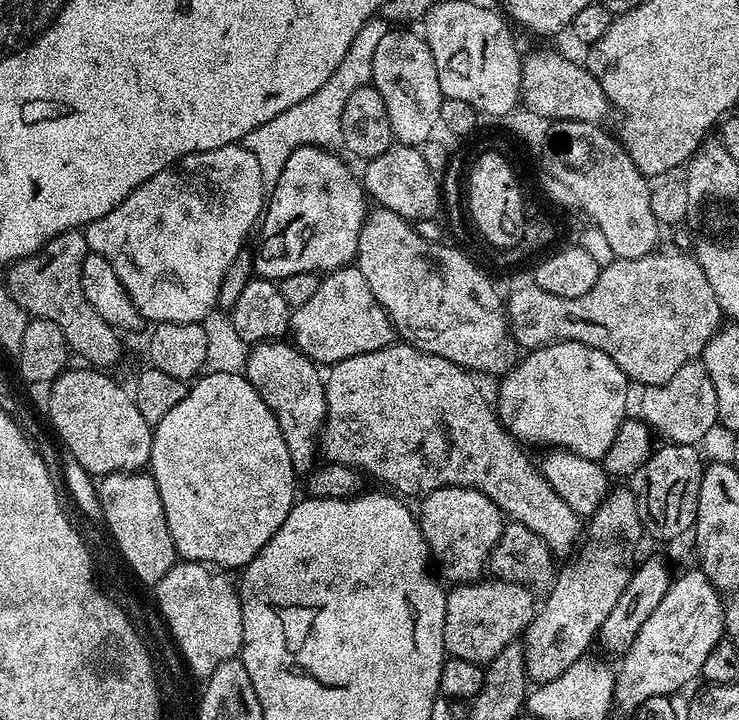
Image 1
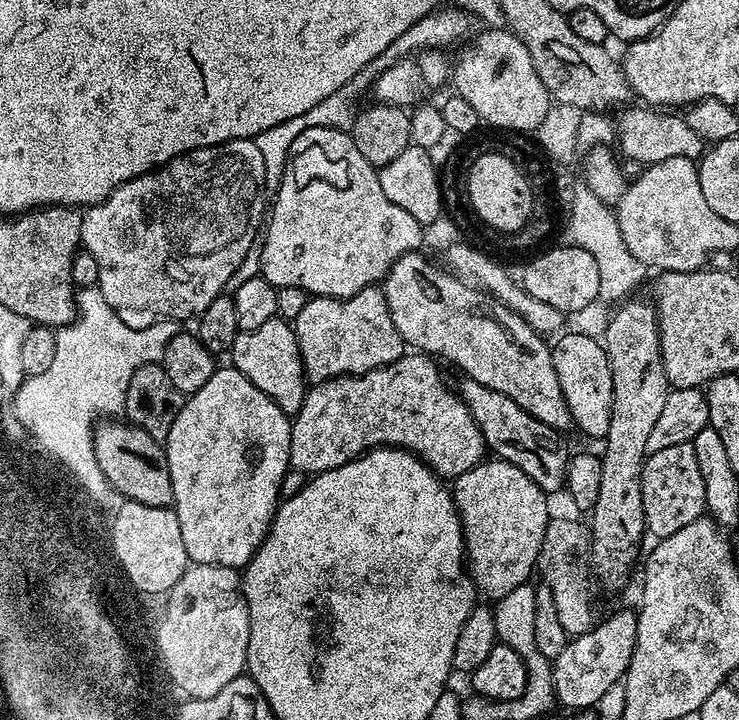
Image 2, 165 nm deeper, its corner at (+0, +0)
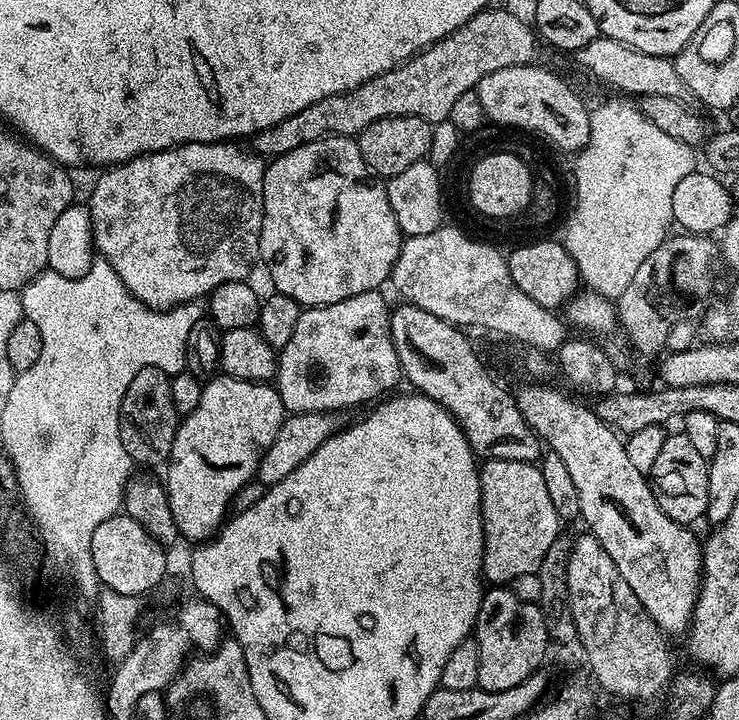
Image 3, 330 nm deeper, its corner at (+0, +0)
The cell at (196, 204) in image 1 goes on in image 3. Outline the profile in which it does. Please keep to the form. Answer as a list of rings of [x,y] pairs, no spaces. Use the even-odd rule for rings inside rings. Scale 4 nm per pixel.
[[[232,142],[218,144],[179,144],[177,148],[167,148],[161,152],[145,152],[143,156],[136,156],[124,164],[111,165],[96,180],[92,188],[92,197],[86,200],[88,213],[92,219],[92,241],[96,244],[97,253],[122,278],[126,290],[134,298],[138,298],[151,308],[173,308],[179,304],[191,304],[207,297],[218,286],[226,282],[244,280],[247,272],[258,264],[260,254],[260,231],[262,230],[262,182],[264,181],[265,161],[251,151],[243,152]]]

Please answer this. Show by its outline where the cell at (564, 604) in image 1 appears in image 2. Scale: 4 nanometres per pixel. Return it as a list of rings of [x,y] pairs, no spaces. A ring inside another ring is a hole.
[[[625,299],[619,305],[621,308],[609,318],[602,335],[612,375],[612,413],[608,434],[602,440],[602,486],[598,489],[598,502],[594,502],[590,513],[590,568],[595,579],[608,588],[618,587],[627,578],[628,571],[635,564],[637,567],[641,555],[640,539],[646,536],[646,529],[640,475],[649,455],[646,442],[662,415],[662,406],[666,406],[670,391],[662,366],[655,303],[632,299]]]

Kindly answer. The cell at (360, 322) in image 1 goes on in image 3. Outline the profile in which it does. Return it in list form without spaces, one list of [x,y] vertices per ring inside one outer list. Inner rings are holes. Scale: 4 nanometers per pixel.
[[[383,291],[363,292],[354,294],[354,298],[346,298],[342,302],[333,304],[323,304],[320,308],[304,308],[298,318],[298,326],[294,326],[294,338],[286,342],[284,348],[279,349],[276,361],[276,374],[274,377],[274,387],[276,393],[282,398],[285,413],[295,414],[298,412],[330,412],[339,413],[339,408],[352,408],[355,404],[364,404],[367,400],[376,402],[385,394],[391,393],[396,383],[401,383],[402,373],[398,362],[398,350],[394,350],[394,338],[390,334],[390,304],[384,301]]]

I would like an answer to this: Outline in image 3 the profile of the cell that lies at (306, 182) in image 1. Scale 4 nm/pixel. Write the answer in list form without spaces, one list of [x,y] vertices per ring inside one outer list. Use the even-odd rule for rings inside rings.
[[[328,136],[325,140],[315,140],[314,142],[306,142],[302,146],[298,146],[298,150],[290,150],[290,154],[282,154],[275,157],[264,169],[264,181],[262,182],[262,230],[260,231],[260,254],[259,259],[262,264],[268,267],[268,276],[272,279],[272,288],[275,291],[286,294],[290,298],[294,298],[294,302],[298,302],[304,308],[320,308],[323,304],[333,304],[334,302],[342,302],[346,298],[354,298],[354,294],[362,294],[363,292],[374,292],[381,287],[380,283],[387,281],[392,274],[392,267],[400,253],[400,245],[402,243],[402,233],[398,222],[394,218],[394,210],[390,210],[390,202],[388,201],[388,189],[379,179],[374,178],[373,173],[368,170],[368,163],[362,158],[360,153],[360,145],[355,139],[347,136]]]

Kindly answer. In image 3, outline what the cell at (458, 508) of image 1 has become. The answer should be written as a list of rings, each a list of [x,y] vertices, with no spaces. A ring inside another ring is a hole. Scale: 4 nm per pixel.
[[[485,459],[480,469],[480,509],[484,519],[484,570],[489,585],[508,586],[523,576],[535,577],[546,550],[561,535],[562,521],[550,503],[542,470],[526,460]]]

